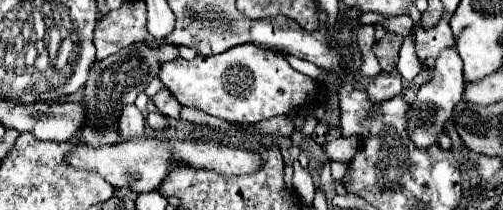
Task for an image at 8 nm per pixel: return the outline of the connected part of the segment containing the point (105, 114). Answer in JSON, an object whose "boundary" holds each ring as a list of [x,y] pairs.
{"boundary":[[[135,43],[133,47],[127,47],[117,55],[111,55],[103,61],[95,61],[93,71],[89,73],[89,79],[85,83],[85,97],[83,97],[83,105],[87,109],[87,127],[91,127],[101,135],[103,133],[113,135],[117,125],[117,111],[121,111],[125,103],[133,103],[135,97],[151,83],[151,79],[157,77],[159,63],[173,61],[177,57],[179,57],[177,45],[149,49],[141,43]]]}

